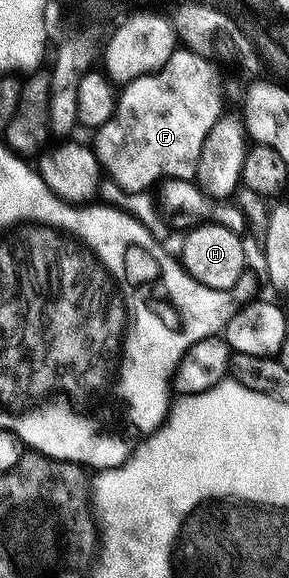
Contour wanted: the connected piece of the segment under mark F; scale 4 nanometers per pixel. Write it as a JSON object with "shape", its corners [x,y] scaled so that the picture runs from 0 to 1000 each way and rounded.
{"shape":[[[616,83],[599,88],[578,111],[564,111],[564,118],[429,144],[412,163],[405,190],[384,208],[370,208],[370,215],[332,220],[336,240],[318,240],[315,246],[374,313],[415,322],[422,329],[502,332],[578,308],[678,310],[689,263],[702,263],[716,228],[730,228],[730,221],[772,196],[765,163],[751,157],[765,149],[765,135],[716,102],[709,93],[678,93],[651,83]]]}

